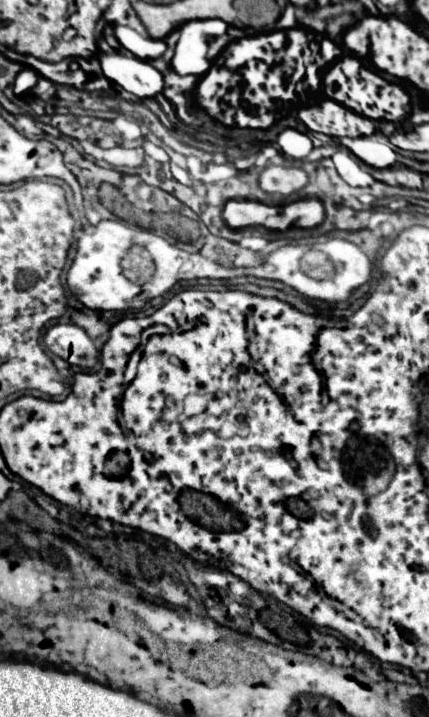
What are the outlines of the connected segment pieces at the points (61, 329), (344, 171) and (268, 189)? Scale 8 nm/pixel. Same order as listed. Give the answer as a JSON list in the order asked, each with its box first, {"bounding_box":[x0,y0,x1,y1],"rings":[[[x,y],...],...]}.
[{"bounding_box":[45,323,99,369],"rings":[[[57,323],[49,327],[45,333],[45,345],[69,365],[77,365],[81,369],[91,369],[99,361],[99,351],[95,343],[77,325]]]},{"bounding_box":[331,147,375,187],"rings":[[[339,147],[339,151],[331,157],[331,161],[335,163],[335,169],[339,173],[339,177],[351,185],[351,187],[369,187],[375,183],[375,179],[363,169],[363,163],[349,151]]]},{"bounding_box":[259,167,309,195],"rings":[[[265,167],[259,173],[259,185],[265,193],[279,193],[279,195],[291,195],[301,191],[307,185],[309,177],[303,169],[297,167]]]}]

